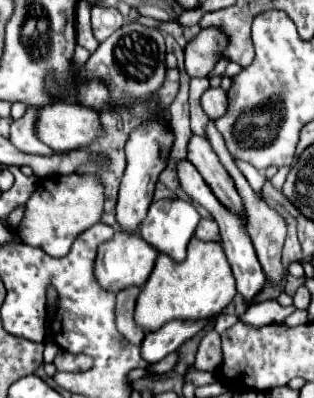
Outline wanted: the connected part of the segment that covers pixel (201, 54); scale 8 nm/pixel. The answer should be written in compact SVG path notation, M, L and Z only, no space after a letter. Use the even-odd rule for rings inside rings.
M205 28L185 48L185 68L189 76L207 76L217 64L219 52L227 46L227 38L221 30Z

